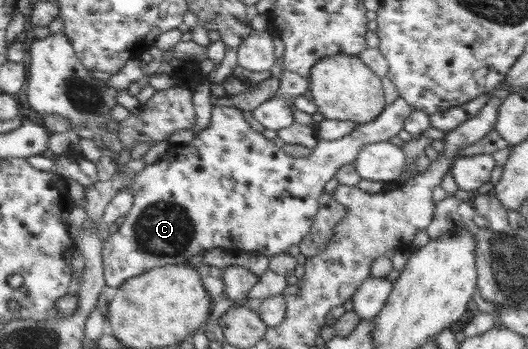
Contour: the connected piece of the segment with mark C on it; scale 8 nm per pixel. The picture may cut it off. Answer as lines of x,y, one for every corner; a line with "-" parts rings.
401,98
385,104
374,120
357,124
347,135
338,140
317,138
315,147
306,156
291,157
281,147
277,149
271,140
261,135
243,118
239,108
214,106
209,125
195,134
195,138
180,147
169,149
163,161
145,167
135,175
130,192
136,199
125,221
116,233
112,233
104,247
104,276
106,285
121,287
127,280
142,276
151,269
166,265
181,265
193,255
205,254
221,248
241,252
257,252
266,258
285,252
287,247
297,245
313,227
318,199
323,185
336,174
337,169
353,163
356,153
368,143
390,141
402,129
403,120
412,107

